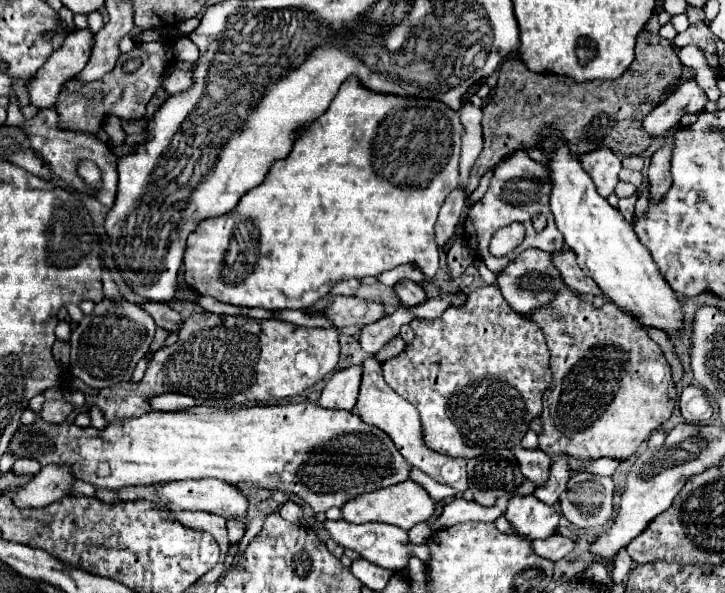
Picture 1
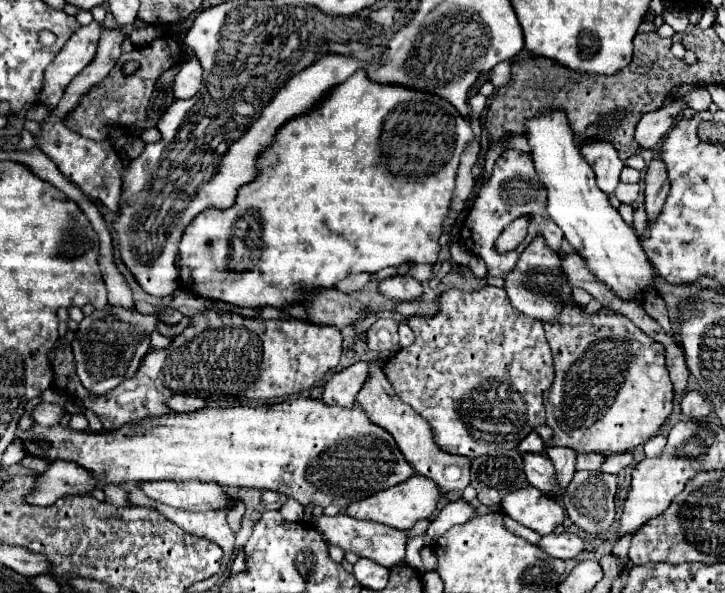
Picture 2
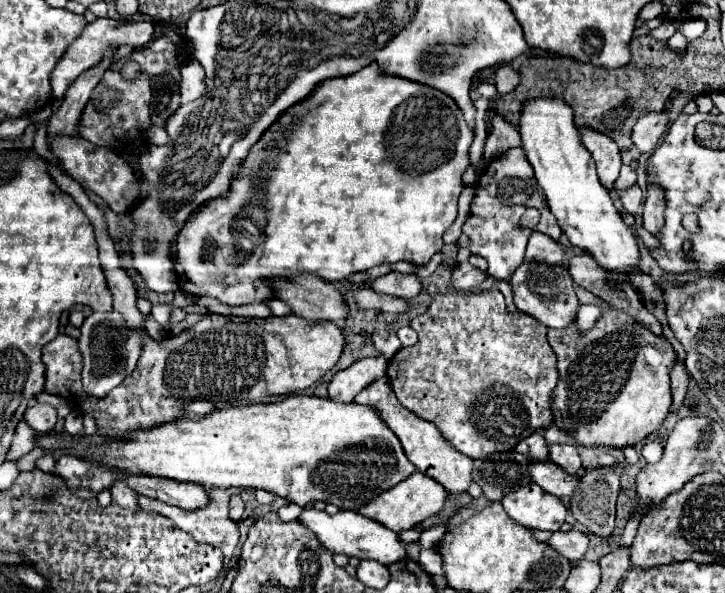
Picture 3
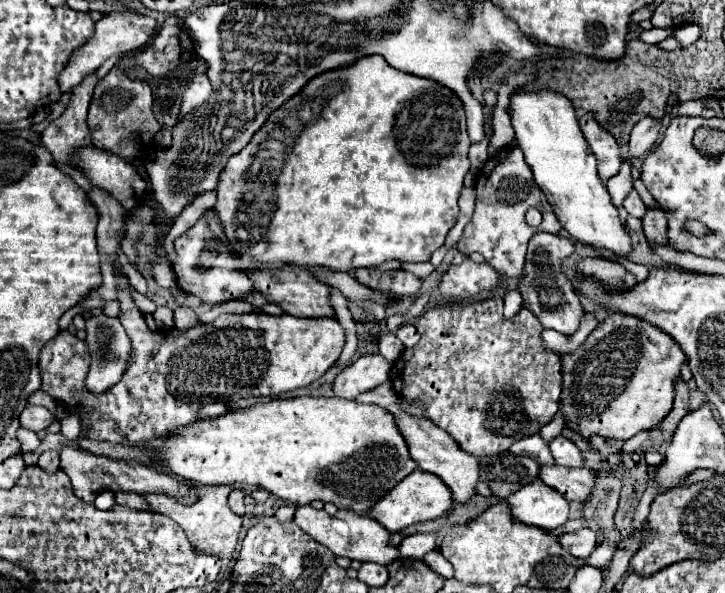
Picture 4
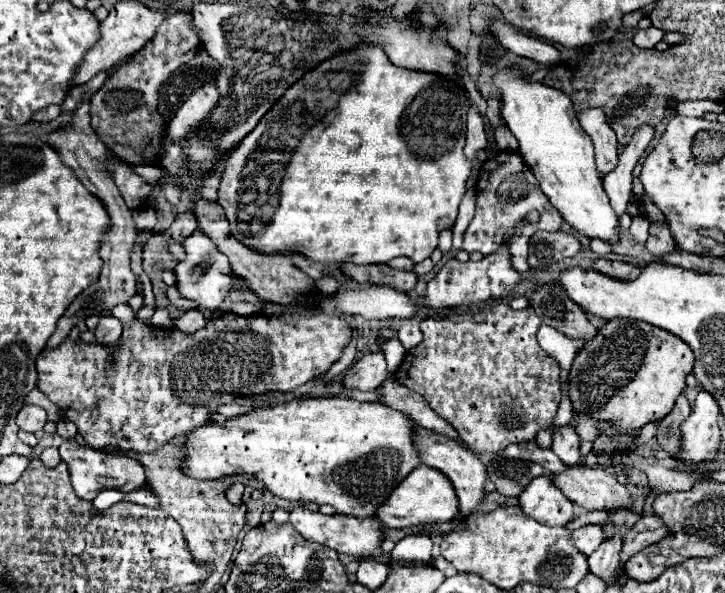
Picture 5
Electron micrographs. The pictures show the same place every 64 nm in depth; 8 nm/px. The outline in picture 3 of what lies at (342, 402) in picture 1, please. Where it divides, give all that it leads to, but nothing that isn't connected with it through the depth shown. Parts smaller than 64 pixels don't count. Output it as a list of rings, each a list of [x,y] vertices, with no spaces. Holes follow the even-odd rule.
[[[384,356],[356,360],[350,368],[334,374],[328,386],[328,398],[336,402],[352,402],[356,394],[360,394],[364,388],[368,388],[368,384],[372,384],[372,380],[386,378],[386,370],[388,360]]]

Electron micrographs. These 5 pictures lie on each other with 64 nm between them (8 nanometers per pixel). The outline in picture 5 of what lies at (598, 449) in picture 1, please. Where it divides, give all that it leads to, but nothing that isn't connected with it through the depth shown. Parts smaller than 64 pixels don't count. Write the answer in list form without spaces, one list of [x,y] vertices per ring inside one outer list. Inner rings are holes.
[[[610,320],[596,338],[588,342],[574,358],[570,370],[570,398],[574,412],[588,412],[594,420],[612,420],[616,428],[632,432],[652,420],[662,420],[684,390],[684,380],[692,372],[694,352],[670,332],[640,320]]]

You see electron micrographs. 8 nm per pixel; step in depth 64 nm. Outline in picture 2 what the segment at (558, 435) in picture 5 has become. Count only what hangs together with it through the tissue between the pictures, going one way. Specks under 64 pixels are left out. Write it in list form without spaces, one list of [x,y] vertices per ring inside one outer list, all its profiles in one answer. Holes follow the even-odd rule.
[[[548,448],[546,454],[554,462],[554,468],[558,474],[558,484],[564,490],[576,474],[576,452],[572,452],[572,448]]]

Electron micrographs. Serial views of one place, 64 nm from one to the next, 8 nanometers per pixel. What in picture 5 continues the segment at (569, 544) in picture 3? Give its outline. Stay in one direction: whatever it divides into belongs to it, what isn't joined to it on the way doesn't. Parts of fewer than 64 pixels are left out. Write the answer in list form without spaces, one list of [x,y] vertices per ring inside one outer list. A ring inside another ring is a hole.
[[[588,524],[588,526],[582,526],[582,528],[574,530],[572,538],[574,538],[576,548],[580,552],[584,552],[586,556],[590,556],[592,552],[596,552],[600,548],[600,544],[608,538],[608,534],[606,534],[604,526],[600,526],[600,524]]]

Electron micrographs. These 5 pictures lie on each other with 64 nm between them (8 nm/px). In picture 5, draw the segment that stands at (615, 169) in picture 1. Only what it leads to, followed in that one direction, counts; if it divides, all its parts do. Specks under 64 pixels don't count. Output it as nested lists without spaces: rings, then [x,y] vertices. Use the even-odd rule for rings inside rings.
[[[588,108],[588,110],[580,112],[578,120],[580,120],[582,128],[588,132],[588,136],[594,142],[596,166],[598,166],[600,176],[604,176],[606,172],[614,170],[616,164],[618,164],[616,134],[612,132],[612,128],[606,122],[606,116],[604,116],[604,112],[600,108]]]

